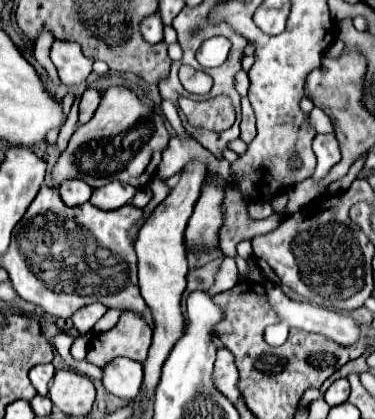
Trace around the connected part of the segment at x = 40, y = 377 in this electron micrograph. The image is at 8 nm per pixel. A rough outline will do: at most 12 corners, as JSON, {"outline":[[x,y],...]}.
{"outline":[[38,364],[30,380],[40,396],[48,394],[54,378],[52,364]]}

